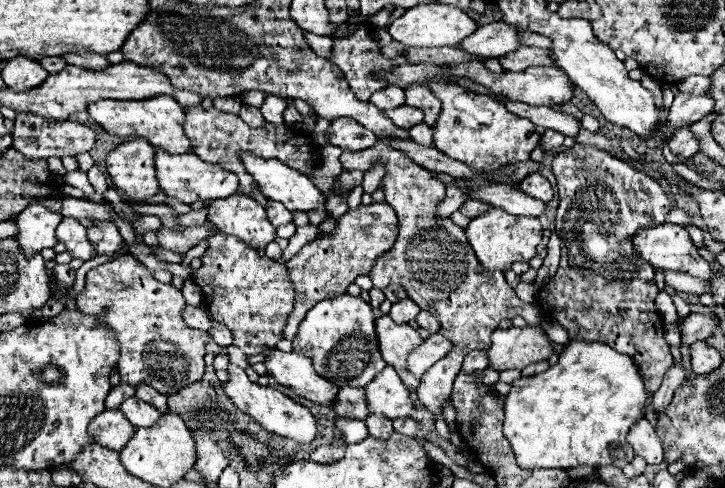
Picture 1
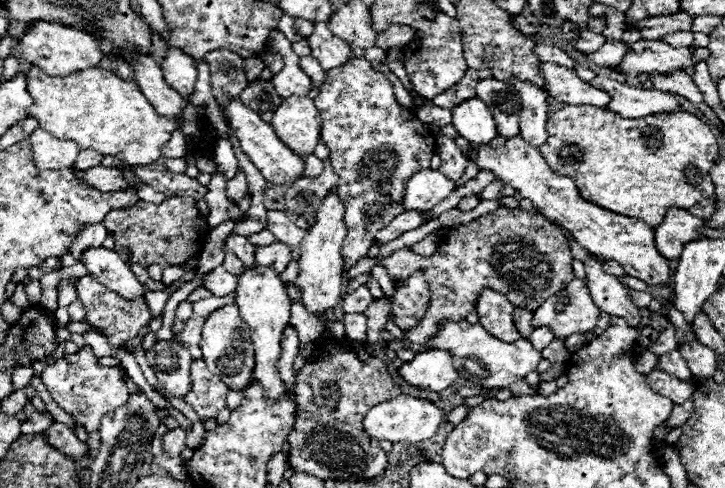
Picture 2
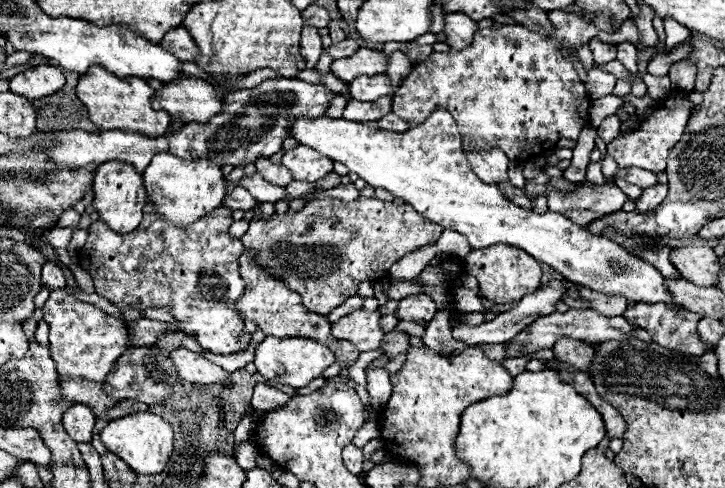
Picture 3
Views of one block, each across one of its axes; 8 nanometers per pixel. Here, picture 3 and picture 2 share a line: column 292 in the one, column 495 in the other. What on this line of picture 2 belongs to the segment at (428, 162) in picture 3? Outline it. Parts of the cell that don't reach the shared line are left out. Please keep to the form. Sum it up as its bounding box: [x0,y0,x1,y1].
[452,98,498,144]

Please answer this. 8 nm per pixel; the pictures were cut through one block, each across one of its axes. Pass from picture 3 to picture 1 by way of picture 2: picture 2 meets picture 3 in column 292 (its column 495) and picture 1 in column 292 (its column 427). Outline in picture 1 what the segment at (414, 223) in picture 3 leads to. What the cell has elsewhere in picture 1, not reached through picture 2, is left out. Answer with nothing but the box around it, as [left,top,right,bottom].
[284,202,398,340]

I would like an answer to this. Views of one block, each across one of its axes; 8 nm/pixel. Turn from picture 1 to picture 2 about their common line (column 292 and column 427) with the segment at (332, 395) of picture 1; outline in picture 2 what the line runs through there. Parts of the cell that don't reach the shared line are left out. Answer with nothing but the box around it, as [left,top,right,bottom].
[398,350,458,392]

